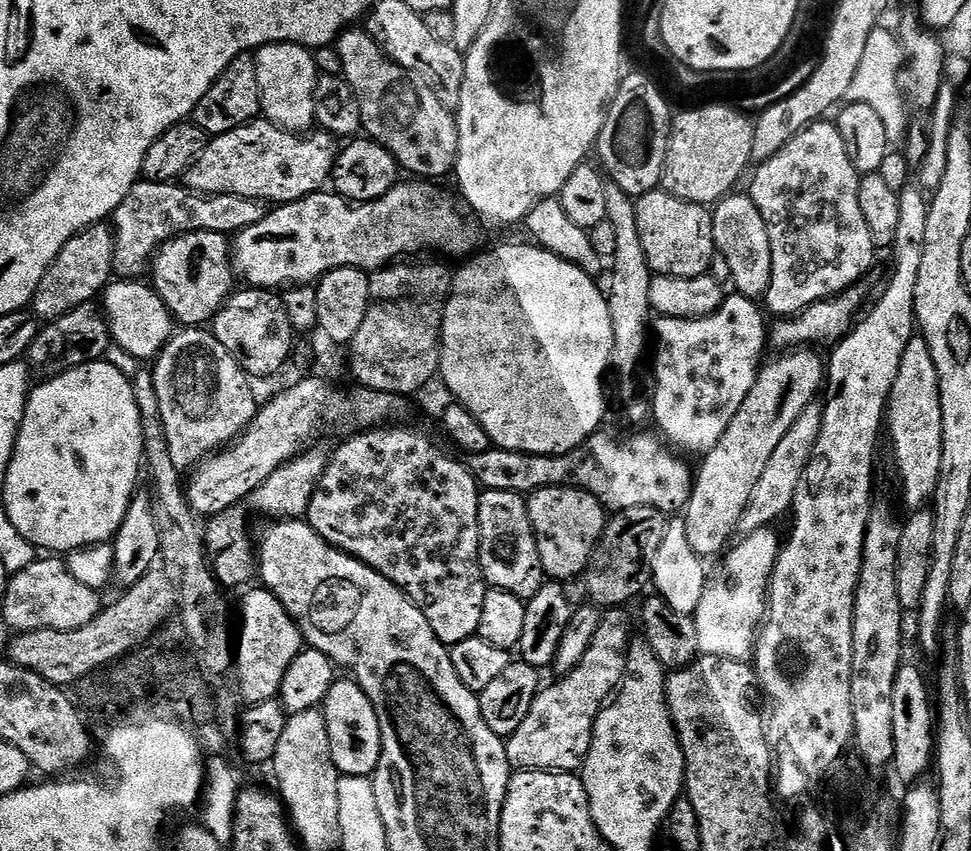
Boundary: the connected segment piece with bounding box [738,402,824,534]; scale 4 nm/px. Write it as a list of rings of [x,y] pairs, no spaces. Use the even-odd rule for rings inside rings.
[[[814,402],[798,414],[798,422],[790,426],[790,431],[778,442],[774,454],[770,454],[770,462],[766,462],[766,470],[762,470],[762,478],[754,485],[754,494],[750,494],[750,502],[742,510],[739,531],[747,534],[775,525],[779,516],[789,515],[794,502],[794,490],[798,490],[798,478],[802,478],[802,470],[806,470],[806,462],[810,462],[814,446],[818,442],[818,434],[822,428],[823,407]]]

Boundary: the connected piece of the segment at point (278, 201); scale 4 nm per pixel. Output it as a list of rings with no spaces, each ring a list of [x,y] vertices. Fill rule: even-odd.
[[[257,118],[238,130],[211,137],[194,166],[184,172],[182,183],[204,196],[241,196],[279,206],[321,191],[329,183],[337,155],[338,140],[330,132],[312,130],[297,135]]]

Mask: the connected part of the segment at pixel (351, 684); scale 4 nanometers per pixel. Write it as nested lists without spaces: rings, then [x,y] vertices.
[[[337,678],[326,694],[322,705],[324,733],[328,735],[332,764],[340,771],[341,776],[371,777],[380,761],[378,714],[374,714],[370,698],[366,698],[355,679],[347,679]]]

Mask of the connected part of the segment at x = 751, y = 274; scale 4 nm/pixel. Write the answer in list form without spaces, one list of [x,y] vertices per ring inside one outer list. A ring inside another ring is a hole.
[[[729,194],[715,205],[712,212],[714,242],[719,256],[726,258],[732,275],[730,284],[739,295],[759,301],[770,286],[772,263],[770,262],[770,238],[766,234],[766,222],[758,214],[751,196],[747,194]]]

